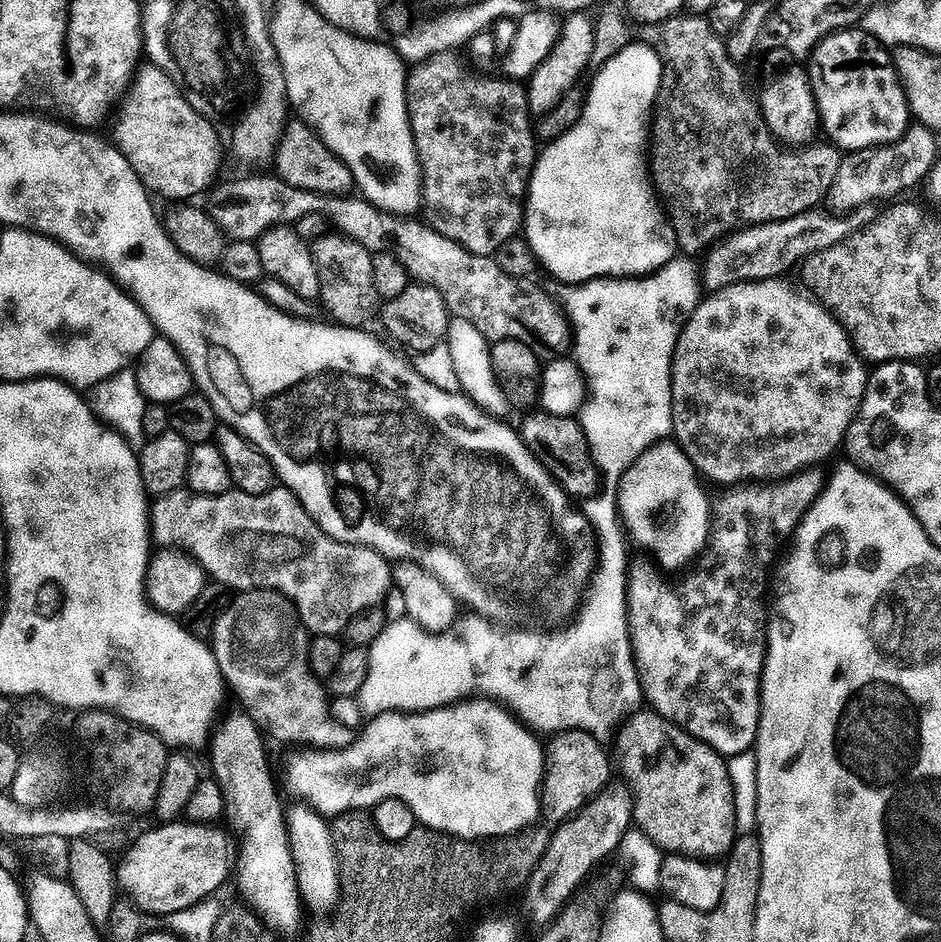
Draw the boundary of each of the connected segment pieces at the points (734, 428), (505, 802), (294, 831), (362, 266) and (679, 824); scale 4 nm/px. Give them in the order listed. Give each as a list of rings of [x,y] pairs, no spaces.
[[[779,279],[758,281],[756,283],[743,283],[717,288],[712,292],[713,296],[705,295],[700,300],[696,309],[687,317],[686,323],[681,327],[680,336],[677,338],[676,352],[673,354],[672,364],[672,431],[671,435],[677,444],[683,448],[686,455],[693,462],[696,471],[701,477],[713,480],[716,484],[730,484],[728,486],[740,486],[745,482],[760,482],[768,477],[791,477],[801,470],[820,466],[823,460],[828,460],[837,451],[841,451],[844,437],[848,434],[848,428],[852,420],[860,410],[860,404],[864,400],[864,394],[868,390],[869,380],[844,380],[834,378],[826,368],[822,366],[808,366],[804,354],[798,350],[790,352],[792,348],[792,334],[794,332],[822,332],[824,328],[834,328],[830,322],[832,313],[815,299],[807,295],[799,296],[788,284],[782,284]]]
[[[469,698],[459,704],[449,704],[447,708],[436,708],[432,712],[426,712],[426,720],[416,722],[416,726],[424,732],[424,728],[440,730],[444,728],[444,734],[454,734],[454,744],[450,742],[448,748],[442,748],[446,754],[444,756],[444,764],[450,770],[442,770],[442,776],[426,776],[426,772],[402,772],[402,776],[408,776],[408,805],[410,810],[414,810],[417,821],[425,828],[433,828],[435,832],[449,832],[451,836],[455,836],[461,840],[470,840],[473,842],[483,841],[485,838],[499,838],[502,836],[514,836],[517,832],[524,831],[525,828],[531,828],[541,819],[540,811],[540,789],[544,778],[544,758],[546,755],[545,747],[535,740],[537,737],[507,707],[501,706],[495,700],[487,698]]]
[[[306,806],[287,813],[287,826],[290,838],[291,854],[295,862],[300,897],[305,909],[318,916],[328,918],[342,900],[340,886],[339,859],[333,844],[331,825],[320,814]]]
[[[333,234],[324,236],[317,244],[311,245],[312,257],[320,279],[319,303],[329,312],[331,319],[341,328],[363,329],[364,324],[372,316],[372,303],[377,303],[376,287],[374,286],[373,253],[363,248],[347,236]]]
[[[651,710],[633,712],[619,729],[619,736],[624,768],[628,771],[627,783],[632,793],[635,827],[644,832],[664,854],[676,853],[703,862],[711,862],[719,856],[727,857],[736,844],[738,831],[736,796],[732,793],[732,778],[724,765],[727,764],[725,757]]]

